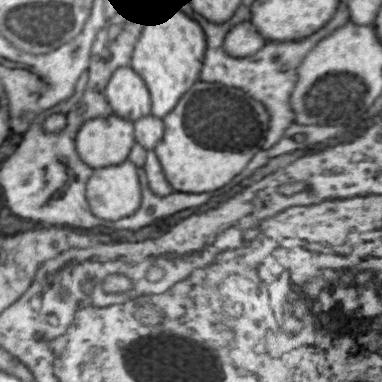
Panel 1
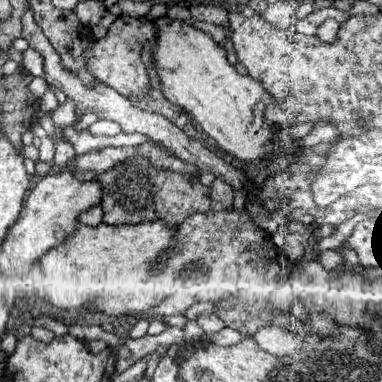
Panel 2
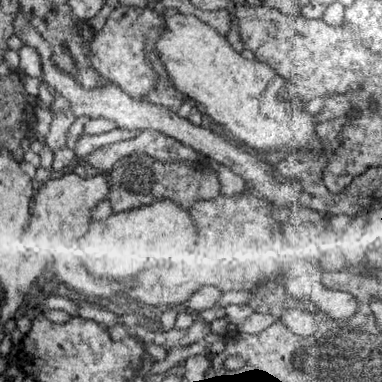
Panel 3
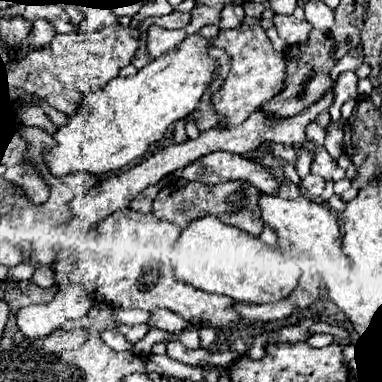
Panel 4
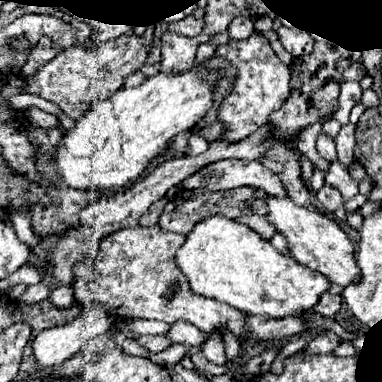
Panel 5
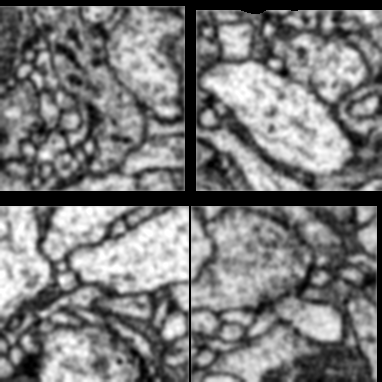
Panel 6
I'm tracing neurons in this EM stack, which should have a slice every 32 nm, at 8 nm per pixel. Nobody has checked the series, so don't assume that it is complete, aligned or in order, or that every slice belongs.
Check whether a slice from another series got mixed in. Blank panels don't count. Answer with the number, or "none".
1

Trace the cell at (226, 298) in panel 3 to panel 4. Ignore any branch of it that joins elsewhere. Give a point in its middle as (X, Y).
(130, 317)

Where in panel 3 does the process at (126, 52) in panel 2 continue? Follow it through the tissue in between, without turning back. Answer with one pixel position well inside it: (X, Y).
(117, 52)

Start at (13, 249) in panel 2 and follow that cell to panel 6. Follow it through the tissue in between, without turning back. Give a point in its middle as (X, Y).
(84, 219)

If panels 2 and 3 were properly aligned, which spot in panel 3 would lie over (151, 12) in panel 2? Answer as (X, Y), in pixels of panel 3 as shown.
(149, 2)

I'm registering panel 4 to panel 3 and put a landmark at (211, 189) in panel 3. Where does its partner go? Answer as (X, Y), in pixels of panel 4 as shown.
(163, 208)

